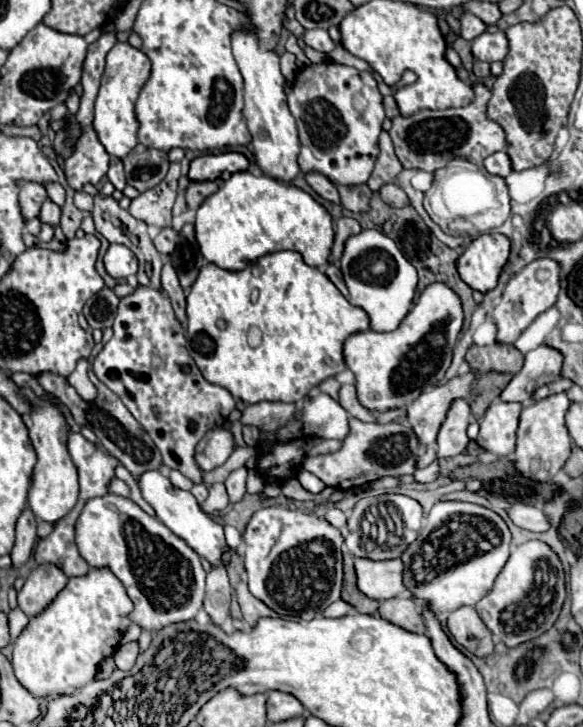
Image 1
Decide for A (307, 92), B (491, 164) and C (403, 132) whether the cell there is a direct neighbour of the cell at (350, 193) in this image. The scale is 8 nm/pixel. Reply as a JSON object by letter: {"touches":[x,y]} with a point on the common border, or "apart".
{"A":{"touches":[351,185]},"B":"apart","C":"apart"}

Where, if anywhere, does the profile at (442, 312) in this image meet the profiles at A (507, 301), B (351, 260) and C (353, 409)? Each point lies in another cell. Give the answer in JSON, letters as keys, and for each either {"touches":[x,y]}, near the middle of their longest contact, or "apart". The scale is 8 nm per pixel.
{"A":"apart","B":{"touches":[400,321]},"C":{"touches":[362,405]}}

